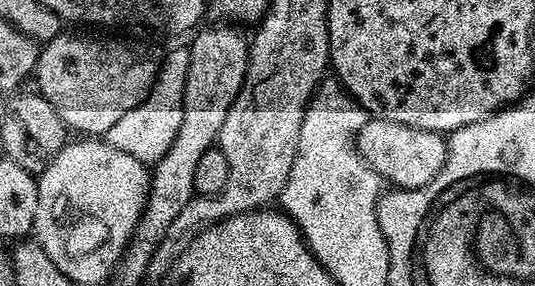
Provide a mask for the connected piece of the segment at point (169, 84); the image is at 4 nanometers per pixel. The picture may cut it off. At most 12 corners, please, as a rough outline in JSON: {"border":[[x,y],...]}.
{"border":[[169,51],[144,101],[103,138],[146,165],[179,133],[189,53]]}

